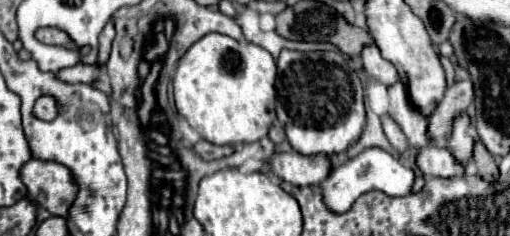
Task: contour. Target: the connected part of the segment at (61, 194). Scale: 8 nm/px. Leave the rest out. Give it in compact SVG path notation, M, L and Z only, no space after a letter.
M31 159L23 165L21 179L35 203L55 217L69 219L69 209L79 193L79 185L69 167L55 161Z

